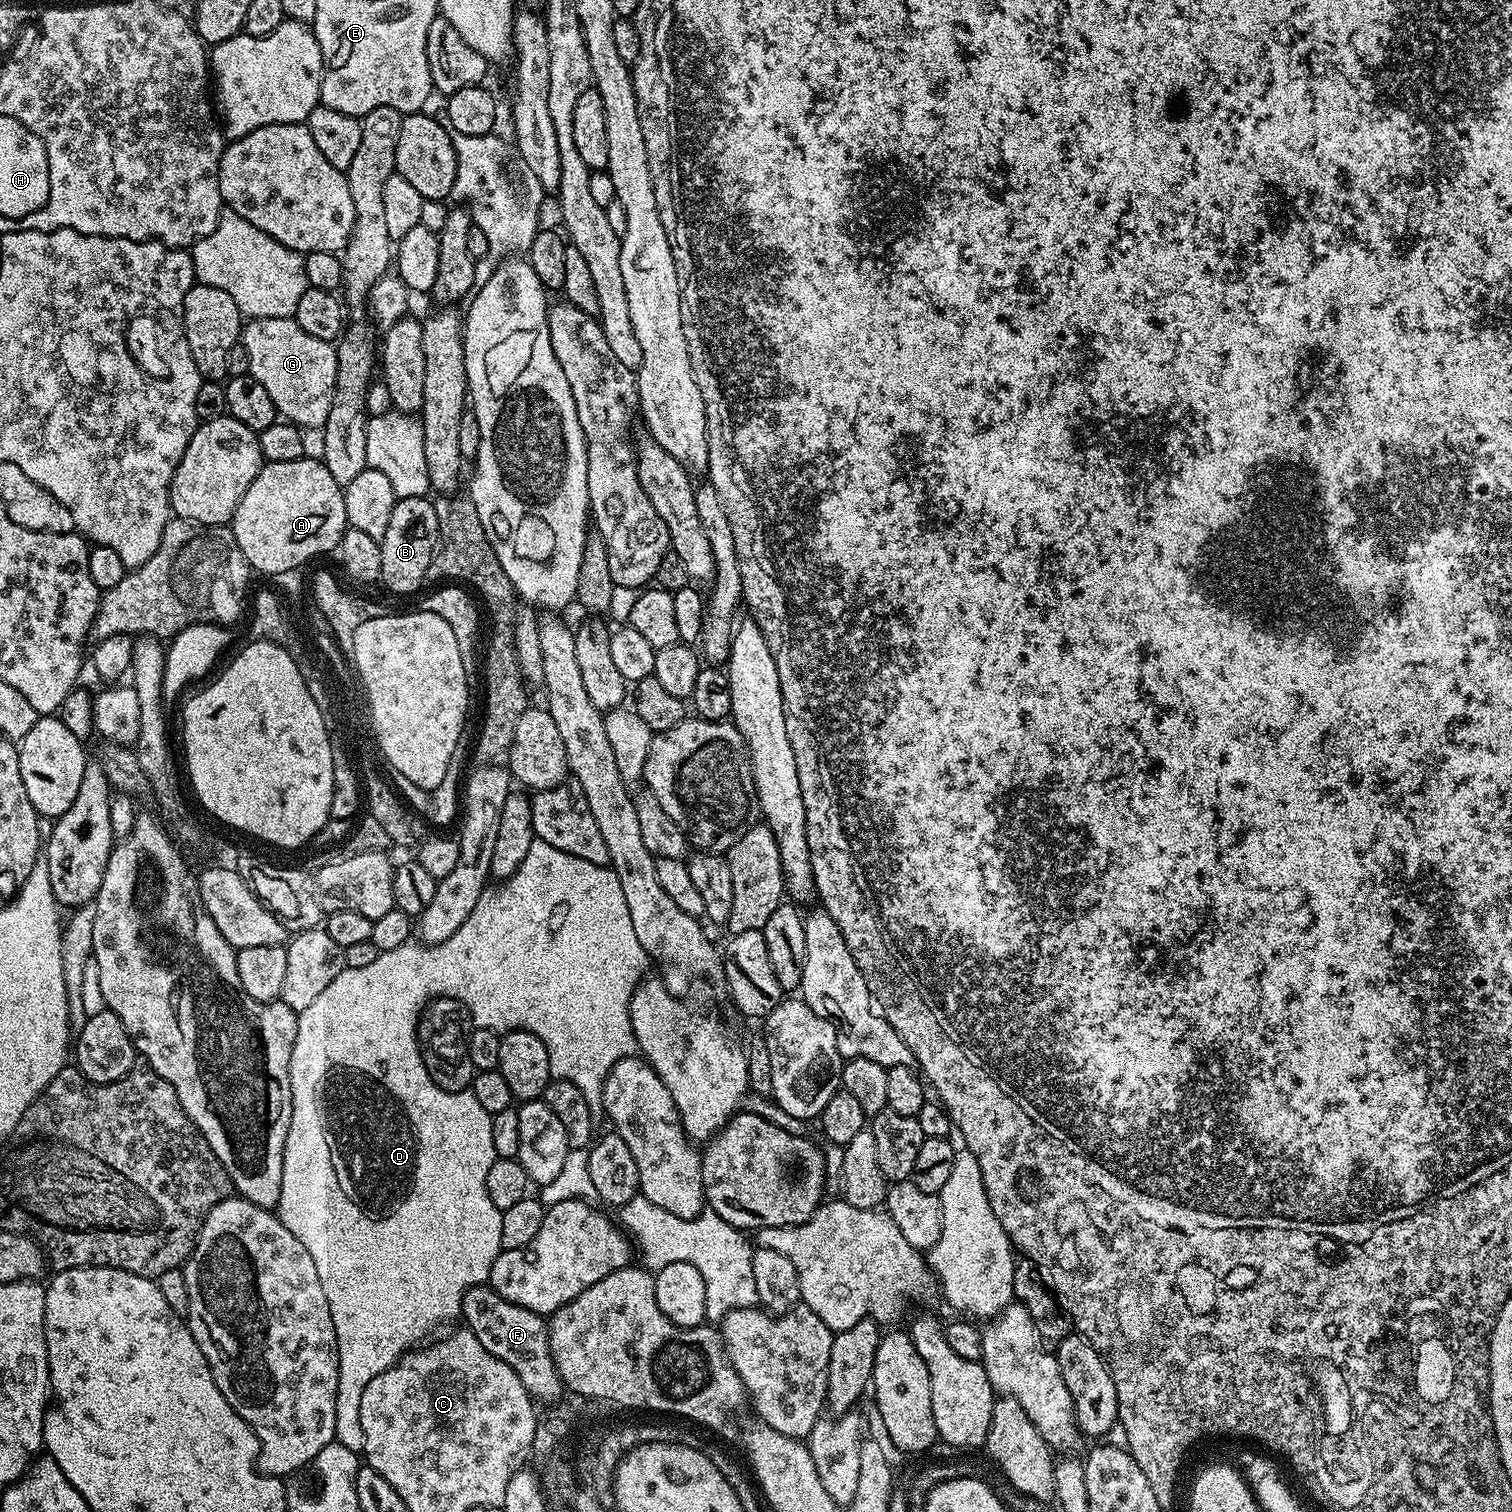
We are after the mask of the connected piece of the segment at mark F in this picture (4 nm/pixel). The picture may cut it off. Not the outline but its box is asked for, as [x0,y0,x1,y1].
[460,1284,565,1402]

